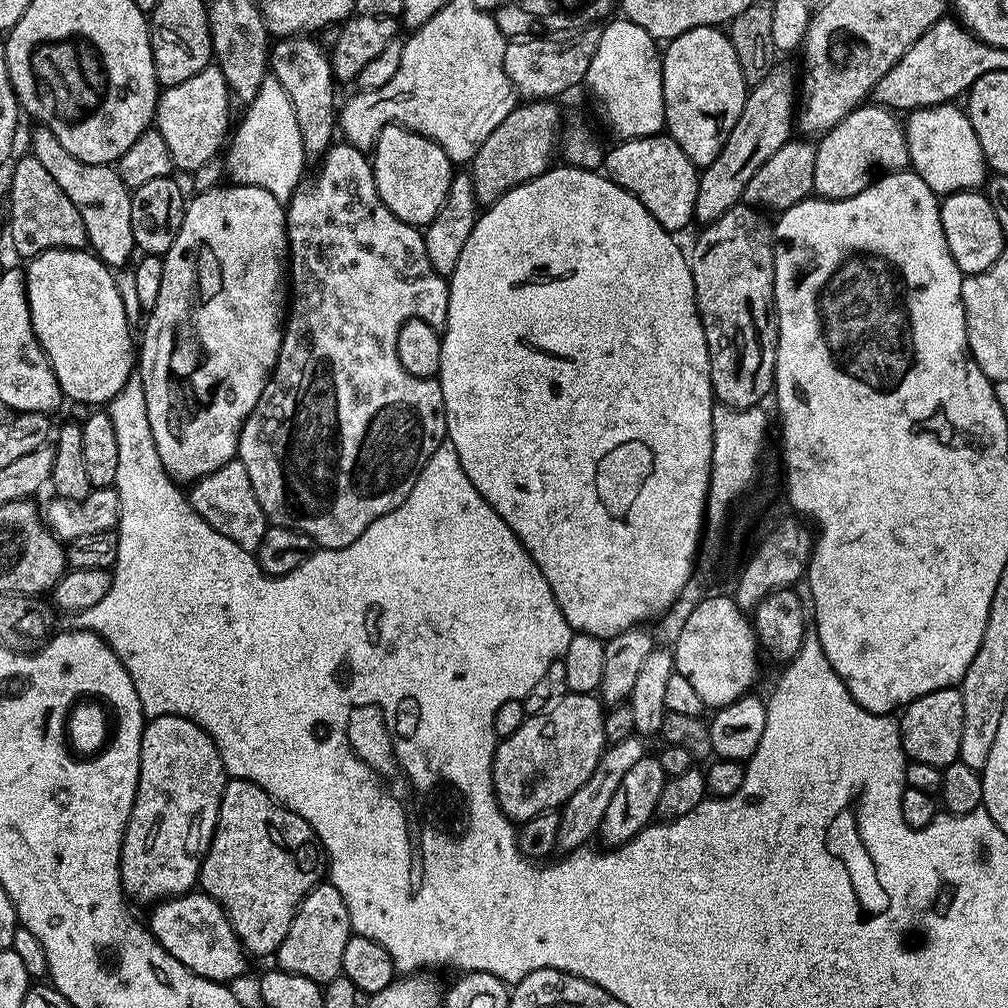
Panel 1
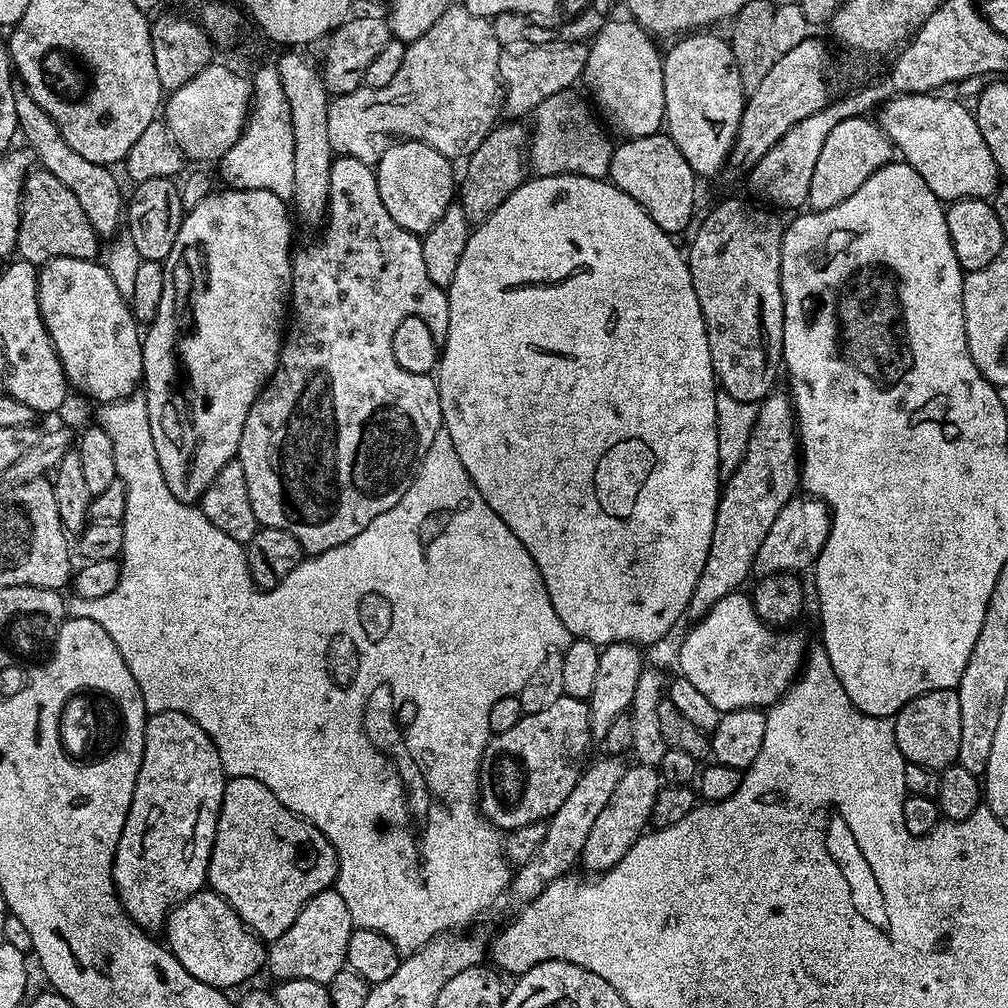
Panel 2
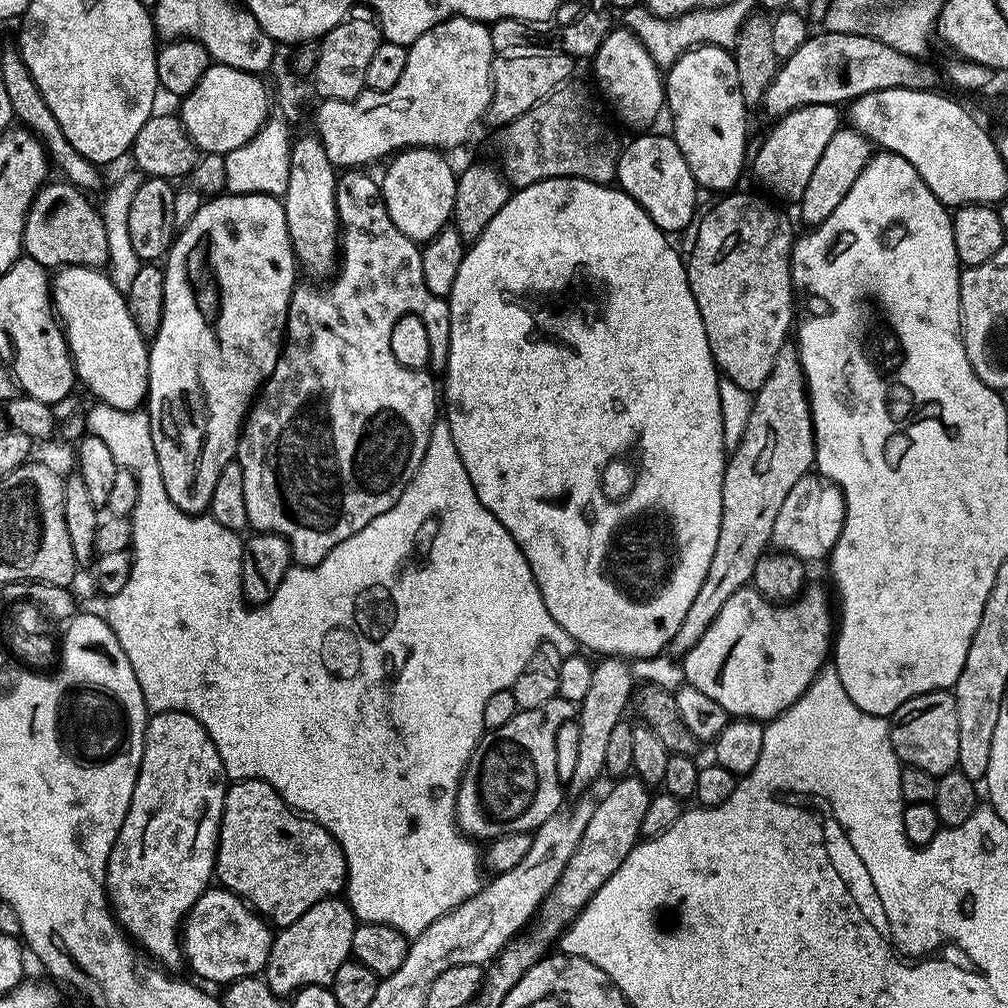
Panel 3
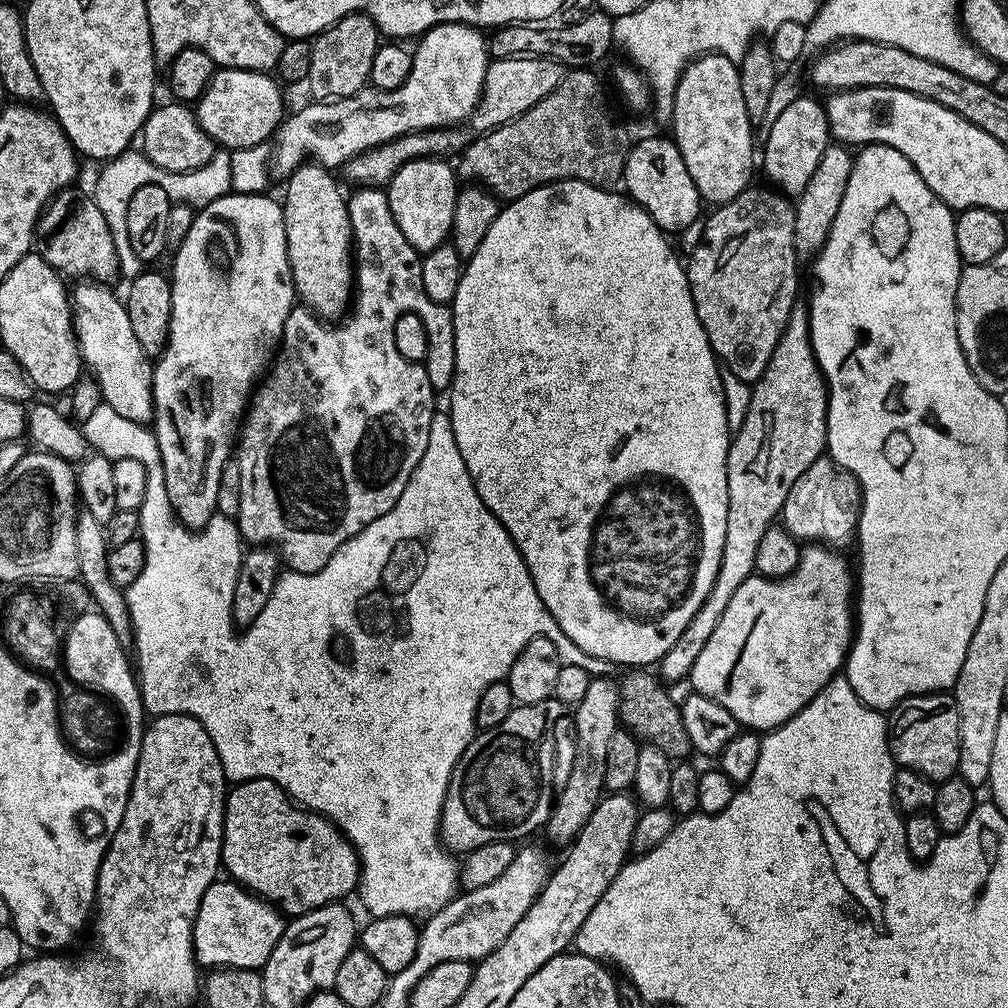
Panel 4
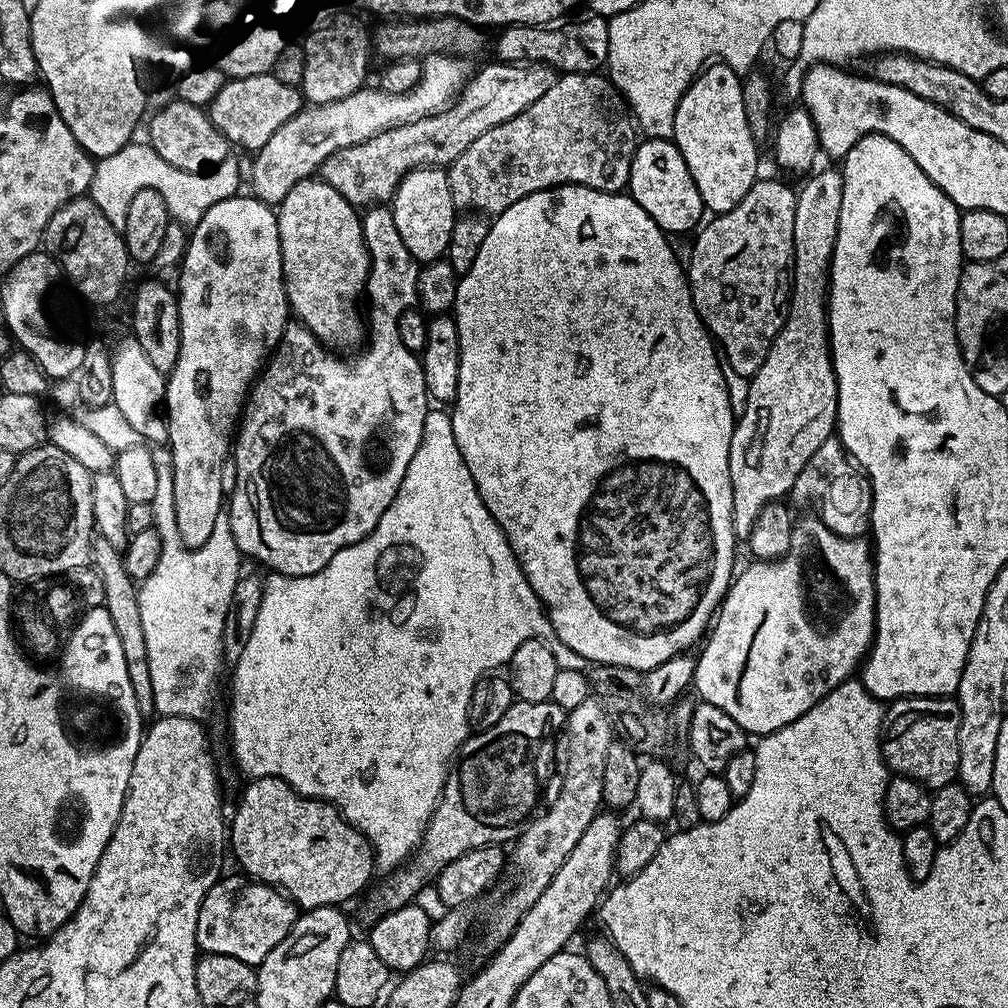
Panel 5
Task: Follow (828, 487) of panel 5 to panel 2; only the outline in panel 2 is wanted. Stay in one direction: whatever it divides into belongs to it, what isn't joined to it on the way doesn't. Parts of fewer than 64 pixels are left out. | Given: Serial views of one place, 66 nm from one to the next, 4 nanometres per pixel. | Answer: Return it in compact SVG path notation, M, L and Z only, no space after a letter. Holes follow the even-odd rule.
M800 496L793 497L786 506L778 512L777 518L770 526L770 534L766 534L766 539L758 548L758 554L755 555L753 573L757 577L769 576L776 572L803 572L802 570L811 569L817 560L818 554L821 553L822 546L825 545L829 538L829 526L832 525L831 512L827 504L815 498L803 498Z

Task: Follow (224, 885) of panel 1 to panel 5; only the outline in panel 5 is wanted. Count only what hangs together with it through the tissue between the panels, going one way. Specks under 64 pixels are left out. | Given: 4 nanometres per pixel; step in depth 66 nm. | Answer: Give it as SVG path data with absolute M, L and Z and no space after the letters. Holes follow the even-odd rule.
M257 776L247 781L244 793L240 796L240 801L236 804L236 813L230 816L230 852L236 855L238 863L244 867L243 875L261 884L271 884L272 887L283 890L288 899L296 905L297 909L307 910L310 908L331 908L333 906L344 906L347 900L352 900L364 887L369 887L368 879L374 873L374 853L372 843L352 825L349 820L345 820L341 812L328 803L326 800L312 800L308 796L300 796L286 782L282 782L273 776Z

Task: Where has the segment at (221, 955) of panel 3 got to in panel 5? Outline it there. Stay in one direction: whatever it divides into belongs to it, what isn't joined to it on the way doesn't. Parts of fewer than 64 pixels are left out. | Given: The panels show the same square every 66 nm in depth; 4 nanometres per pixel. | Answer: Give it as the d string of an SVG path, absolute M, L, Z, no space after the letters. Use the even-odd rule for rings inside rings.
M239 875L227 876L210 886L206 898L202 898L196 927L197 949L204 954L226 954L238 958L238 962L259 966L266 954L290 934L298 909L281 889L271 884L261 884Z

